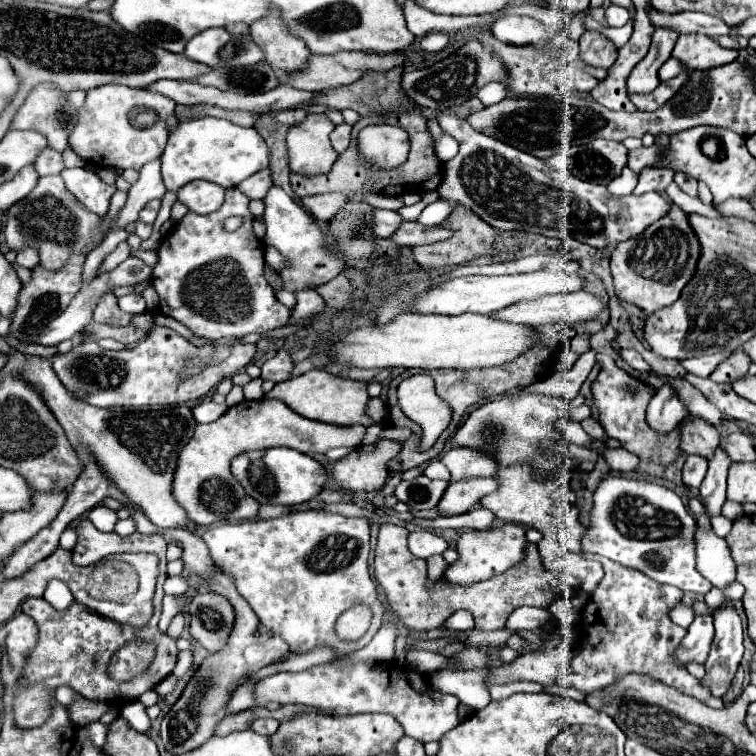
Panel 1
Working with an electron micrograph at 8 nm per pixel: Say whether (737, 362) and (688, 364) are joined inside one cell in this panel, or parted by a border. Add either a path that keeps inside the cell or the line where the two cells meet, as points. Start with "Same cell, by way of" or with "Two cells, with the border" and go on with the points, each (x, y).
Two cells, with the border (709, 378), (709, 376), (712, 374), (712, 371), (715, 371), (716, 367), (722, 361), (724, 361), (725, 358), (728, 358), (731, 355), (731, 353)

